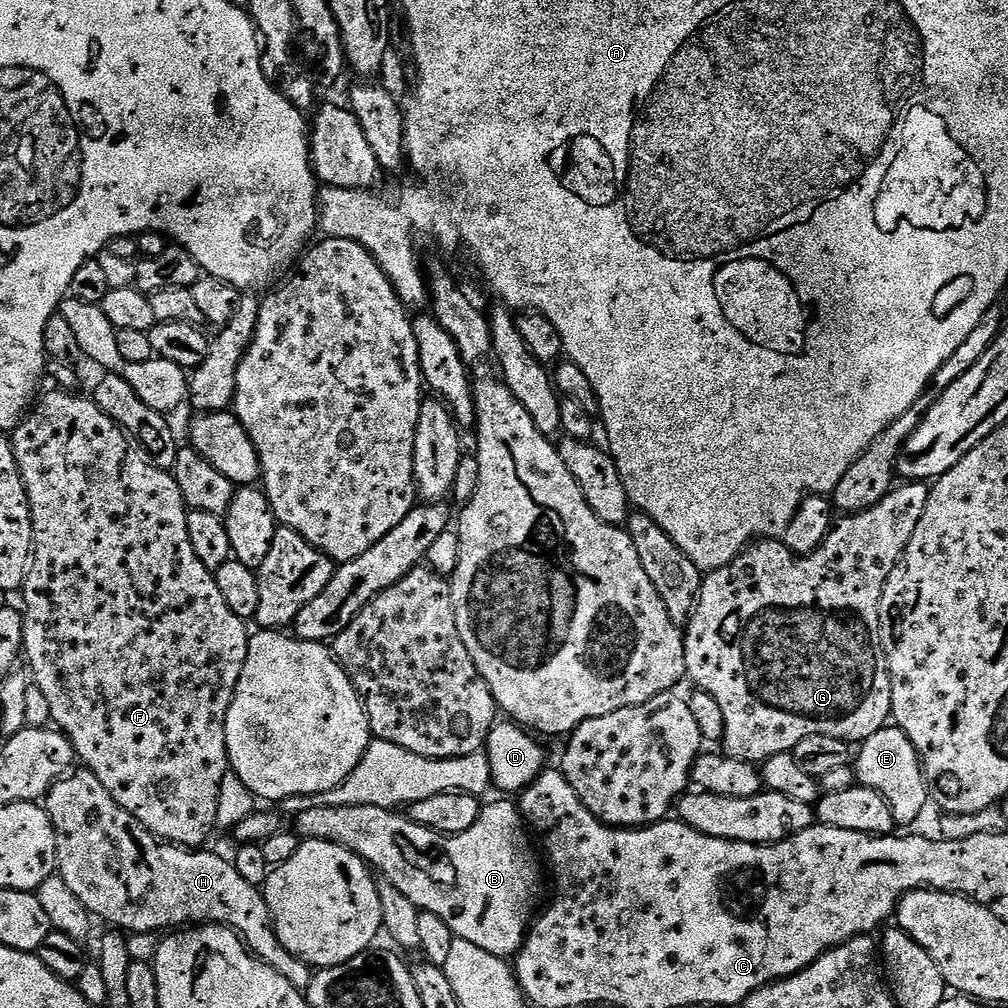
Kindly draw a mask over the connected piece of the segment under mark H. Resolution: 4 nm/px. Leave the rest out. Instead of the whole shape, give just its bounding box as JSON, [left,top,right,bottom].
[46,771,314,990]

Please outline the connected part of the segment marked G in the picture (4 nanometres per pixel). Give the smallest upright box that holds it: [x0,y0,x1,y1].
[683,482,929,762]

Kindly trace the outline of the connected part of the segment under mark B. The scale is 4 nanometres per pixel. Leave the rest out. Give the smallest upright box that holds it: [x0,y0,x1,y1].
[294,799,542,958]

